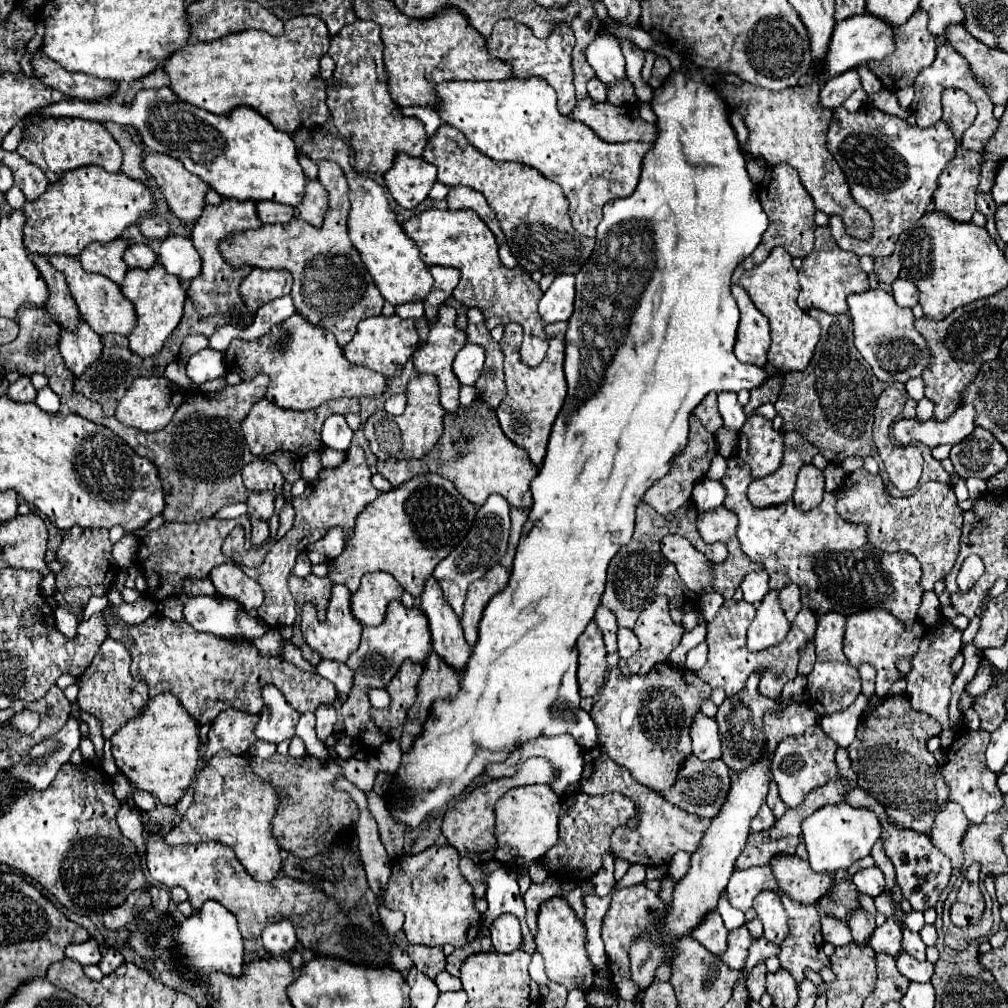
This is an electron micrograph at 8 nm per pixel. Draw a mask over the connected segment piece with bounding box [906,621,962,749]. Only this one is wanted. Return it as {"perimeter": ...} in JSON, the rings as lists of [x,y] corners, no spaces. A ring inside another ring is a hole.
{"perimeter":[[[942,621],[936,629],[930,629],[924,635],[924,639],[920,643],[920,651],[912,659],[912,669],[906,675],[906,683],[908,683],[906,695],[910,697],[910,703],[912,703],[914,711],[926,713],[926,715],[934,717],[942,725],[940,739],[942,739],[944,749],[950,747],[960,735],[960,727],[952,727],[950,717],[948,717],[948,705],[950,705],[950,695],[952,695],[950,685],[952,685],[954,677],[956,677],[956,675],[952,675],[950,665],[952,665],[952,659],[960,653],[960,649],[962,649],[962,631],[956,629],[948,621]]]}

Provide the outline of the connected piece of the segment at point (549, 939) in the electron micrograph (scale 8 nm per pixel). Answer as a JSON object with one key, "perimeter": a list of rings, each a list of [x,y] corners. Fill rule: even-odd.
{"perimeter":[[[560,895],[554,899],[548,899],[542,903],[538,913],[538,933],[536,933],[536,945],[540,955],[546,963],[546,975],[550,981],[556,981],[564,985],[568,991],[578,989],[582,993],[588,993],[594,985],[594,969],[584,949],[586,943],[586,929],[582,921],[574,915],[572,907],[568,907],[568,901]]]}

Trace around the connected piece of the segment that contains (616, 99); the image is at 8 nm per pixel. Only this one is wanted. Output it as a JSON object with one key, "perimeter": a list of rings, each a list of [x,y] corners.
{"perimeter":[[[626,79],[626,83],[608,87],[608,101],[610,101],[612,105],[636,103],[636,95],[634,95],[634,87],[632,87],[632,83]]]}

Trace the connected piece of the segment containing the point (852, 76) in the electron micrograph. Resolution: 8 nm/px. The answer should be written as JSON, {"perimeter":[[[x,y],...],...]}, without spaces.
{"perimeter":[[[846,71],[846,75],[838,75],[838,79],[830,79],[830,83],[820,89],[820,105],[834,111],[840,107],[856,89],[860,87],[858,71]]]}

